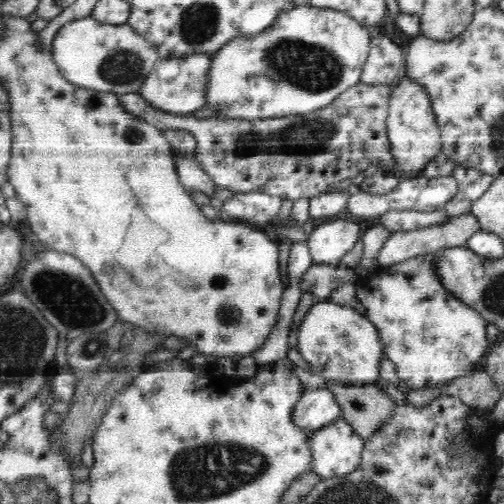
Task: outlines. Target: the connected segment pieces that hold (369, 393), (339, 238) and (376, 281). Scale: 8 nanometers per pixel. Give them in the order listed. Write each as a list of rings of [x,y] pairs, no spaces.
[[[326,382],[344,419],[362,438],[369,439],[392,418],[396,403],[376,382],[348,386]]]
[[[338,216],[312,227],[307,248],[316,265],[338,266],[340,258],[362,241],[364,230],[355,220]]]
[[[435,254],[418,256],[404,260],[391,267],[379,267],[370,276],[356,282],[356,296],[364,305],[365,314],[374,324],[384,349],[384,358],[396,365],[396,374],[400,381],[405,382],[411,389],[444,386],[452,380],[466,376],[474,370],[483,369],[489,347],[486,337],[487,322],[441,284],[436,275]]]

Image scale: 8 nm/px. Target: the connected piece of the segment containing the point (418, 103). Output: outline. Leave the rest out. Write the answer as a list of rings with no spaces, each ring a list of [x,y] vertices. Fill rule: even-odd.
[[[402,76],[389,98],[389,114],[386,118],[390,152],[396,159],[396,169],[402,175],[421,171],[441,152],[441,130],[430,104],[430,95],[418,82]]]

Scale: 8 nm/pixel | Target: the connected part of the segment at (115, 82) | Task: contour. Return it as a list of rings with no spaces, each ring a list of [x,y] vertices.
[[[91,16],[78,18],[62,26],[51,46],[60,74],[78,87],[118,94],[134,94],[142,88],[148,74],[161,60],[156,49],[128,23],[104,24]]]

